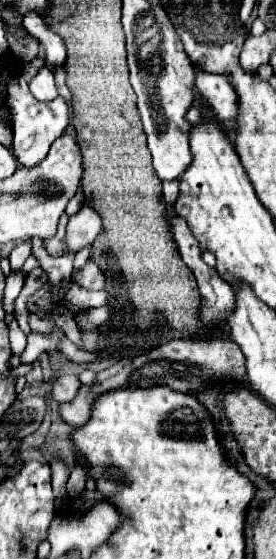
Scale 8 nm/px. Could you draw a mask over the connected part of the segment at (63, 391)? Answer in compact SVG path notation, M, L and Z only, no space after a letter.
M61 374L51 384L51 396L57 402L69 402L79 390L79 378L73 374Z

